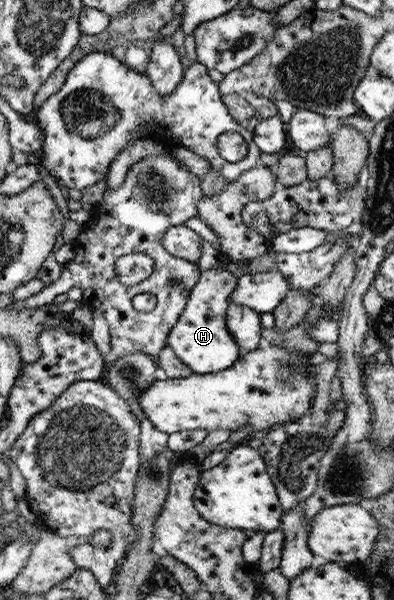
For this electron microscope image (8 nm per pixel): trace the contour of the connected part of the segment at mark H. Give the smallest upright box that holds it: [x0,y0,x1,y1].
[166,265,241,374]

